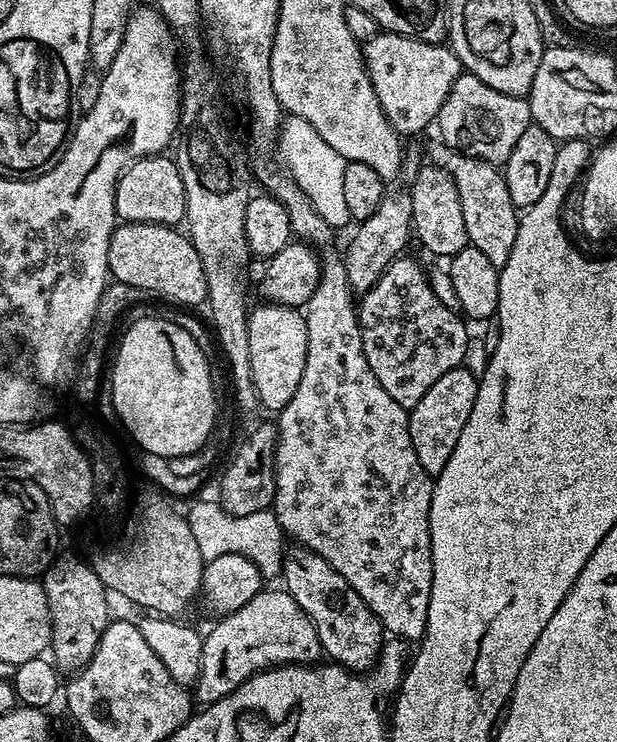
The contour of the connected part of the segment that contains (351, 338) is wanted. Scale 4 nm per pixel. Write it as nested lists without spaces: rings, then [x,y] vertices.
[[[281,174],[281,176],[270,177],[267,191],[275,196],[277,200],[280,200],[282,206],[286,206],[286,210],[290,214],[293,237],[297,241],[311,246],[320,262],[320,277],[318,278],[317,288],[311,294],[308,303],[302,308],[302,315],[306,322],[306,370],[302,370],[302,382],[298,382],[298,390],[294,390],[294,398],[290,398],[290,402],[286,402],[286,406],[280,409],[278,413],[276,454],[274,457],[276,493],[274,494],[271,510],[275,513],[281,530],[289,541],[295,542],[301,548],[310,549],[326,562],[330,562],[330,566],[334,566],[334,570],[338,570],[338,574],[342,574],[342,578],[346,578],[346,582],[350,582],[350,586],[354,586],[354,590],[358,590],[362,602],[366,602],[366,606],[370,606],[370,610],[374,610],[374,614],[383,626],[385,633],[409,642],[419,641],[426,630],[430,590],[432,589],[430,502],[432,501],[433,477],[428,476],[426,470],[422,470],[422,466],[418,463],[418,454],[414,454],[414,446],[410,442],[410,426],[408,425],[409,409],[404,408],[394,398],[390,398],[390,394],[386,394],[386,390],[382,390],[382,382],[378,382],[378,378],[374,378],[374,370],[370,370],[370,366],[366,362],[366,354],[362,346],[362,334],[360,333],[358,308],[354,300],[352,304],[354,293],[348,285],[341,249],[339,247],[336,249],[332,245],[334,229],[326,222],[326,218],[322,218],[322,214],[318,214],[318,210],[314,210],[310,198],[306,198],[304,191],[292,181],[291,176]]]

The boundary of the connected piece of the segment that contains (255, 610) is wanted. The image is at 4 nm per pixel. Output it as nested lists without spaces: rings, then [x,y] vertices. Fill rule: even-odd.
[[[261,590],[238,610],[221,615],[209,632],[203,633],[204,645],[198,678],[194,685],[194,700],[197,705],[207,706],[226,698],[242,682],[267,668],[286,664],[315,665],[321,659],[318,634],[306,618],[302,606],[283,590]]]

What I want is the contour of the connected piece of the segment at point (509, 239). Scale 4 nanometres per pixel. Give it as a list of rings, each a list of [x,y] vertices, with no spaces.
[[[435,142],[426,148],[426,156],[433,164],[454,178],[454,186],[458,186],[458,198],[462,202],[462,222],[466,226],[469,245],[482,254],[497,268],[502,269],[510,258],[510,250],[514,250],[514,238],[518,238],[518,226],[521,213],[510,198],[510,190],[506,190],[504,173],[497,165],[468,156],[443,142]]]

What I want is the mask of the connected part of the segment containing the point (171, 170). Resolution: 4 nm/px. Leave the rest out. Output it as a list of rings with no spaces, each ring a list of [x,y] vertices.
[[[157,154],[144,156],[130,165],[116,183],[116,214],[129,224],[167,224],[176,226],[186,214],[186,190],[175,159]]]

